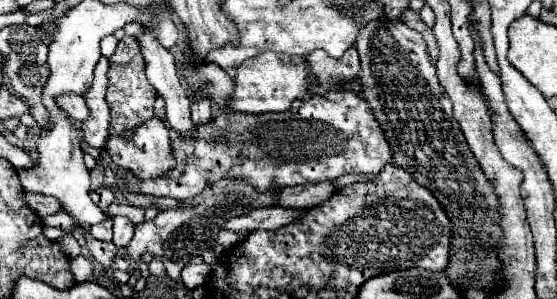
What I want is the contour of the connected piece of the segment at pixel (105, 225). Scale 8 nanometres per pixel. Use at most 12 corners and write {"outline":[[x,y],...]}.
{"outline":[[111,218],[91,226],[95,240],[111,242]]}

